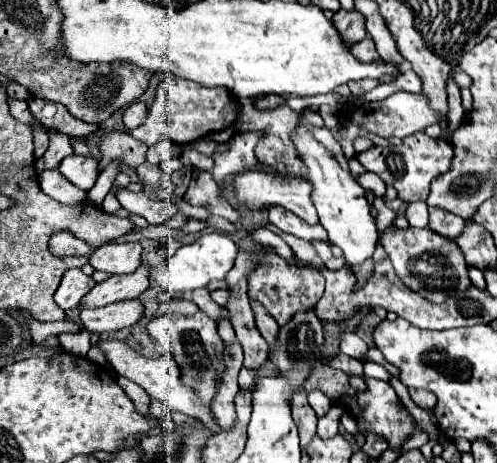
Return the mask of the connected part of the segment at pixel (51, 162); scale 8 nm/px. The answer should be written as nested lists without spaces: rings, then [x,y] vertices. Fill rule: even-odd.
[[[51,130],[49,138],[51,138],[51,142],[49,142],[49,148],[43,156],[43,162],[45,162],[45,170],[57,170],[61,160],[73,154],[73,146],[69,142],[69,136],[65,136],[57,130]]]

